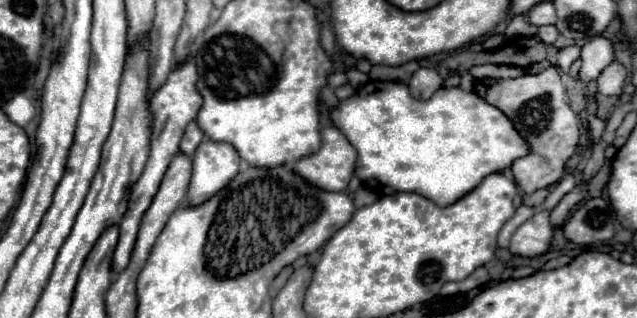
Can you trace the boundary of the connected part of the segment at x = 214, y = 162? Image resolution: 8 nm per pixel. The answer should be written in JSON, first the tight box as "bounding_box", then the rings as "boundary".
{"bounding_box":[187,140,239,206],"boundary":[[[203,140],[193,156],[193,174],[187,188],[187,204],[199,206],[221,192],[239,172],[239,156],[229,144]]]}

